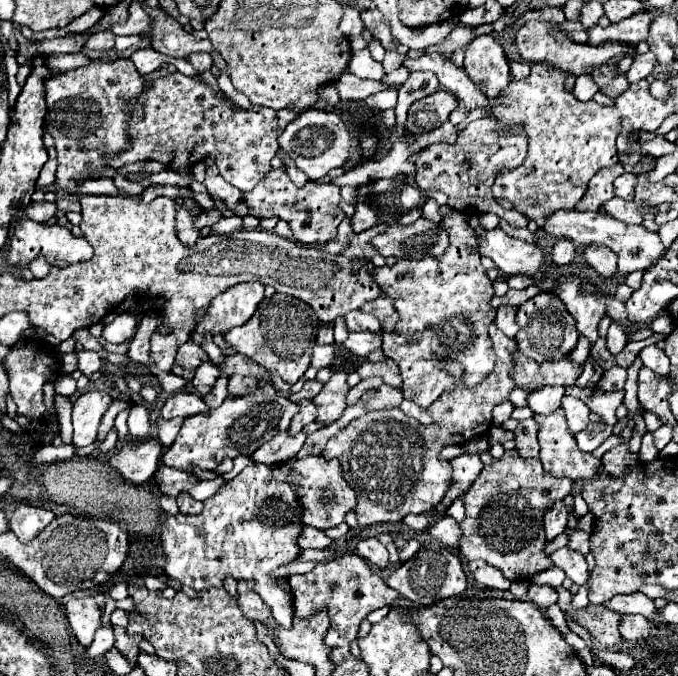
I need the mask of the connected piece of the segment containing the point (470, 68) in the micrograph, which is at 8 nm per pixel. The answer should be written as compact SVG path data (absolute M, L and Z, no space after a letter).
M493 35L475 37L469 43L465 55L465 71L473 83L483 87L483 93L489 97L499 97L501 91L511 83L509 61L503 53L503 47L493 39Z

